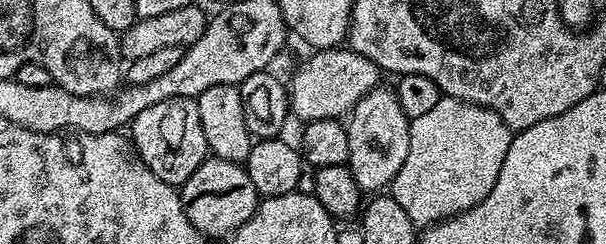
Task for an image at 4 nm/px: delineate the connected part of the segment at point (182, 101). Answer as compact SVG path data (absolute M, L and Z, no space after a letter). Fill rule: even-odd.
M173 98L160 100L160 104L152 104L152 108L144 108L140 116L132 123L132 145L139 158L149 170L168 185L181 188L200 168L200 164L208 156L204 128L200 124L198 103L192 98Z

